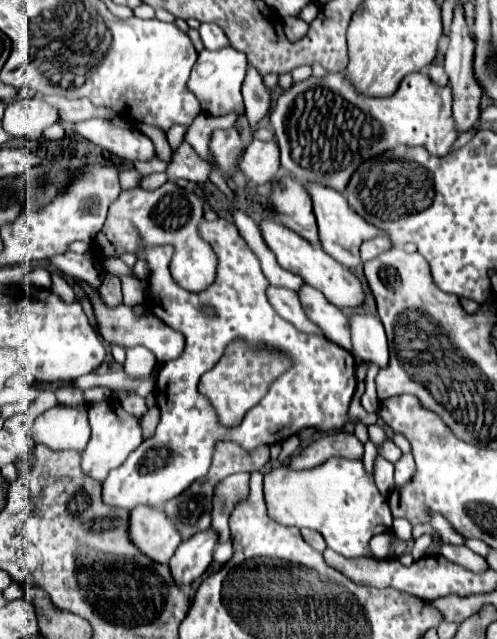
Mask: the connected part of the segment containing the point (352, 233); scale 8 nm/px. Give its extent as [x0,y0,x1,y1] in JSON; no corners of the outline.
[306,182,380,268]

